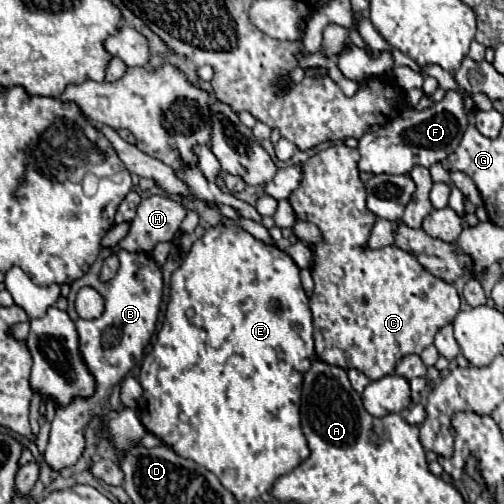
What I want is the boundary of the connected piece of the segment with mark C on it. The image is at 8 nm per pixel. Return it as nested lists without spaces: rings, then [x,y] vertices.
[[[343,144],[317,152],[301,164],[299,188],[289,196],[297,220],[313,222],[323,232],[323,242],[317,246],[317,254],[329,262],[315,262],[311,276],[315,280],[311,302],[313,312],[313,338],[315,352],[321,360],[341,366],[345,370],[357,368],[369,380],[379,380],[393,372],[393,366],[405,354],[421,354],[423,348],[433,344],[437,330],[449,324],[459,312],[459,294],[453,284],[433,276],[425,270],[417,258],[403,252],[397,246],[385,246],[381,250],[365,250],[369,232],[377,216],[365,206],[365,186],[359,180],[357,150]]]

